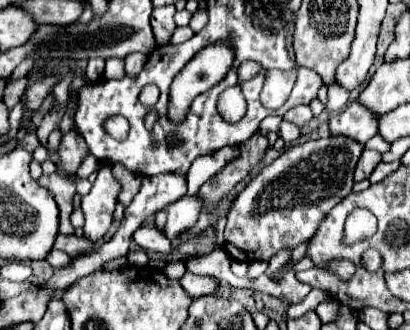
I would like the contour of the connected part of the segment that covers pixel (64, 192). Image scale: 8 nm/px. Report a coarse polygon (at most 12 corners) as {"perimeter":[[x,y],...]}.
{"perimeter":[[59,173],[41,175],[45,187],[59,207],[59,231],[73,235],[69,223],[75,197],[75,181]]}

